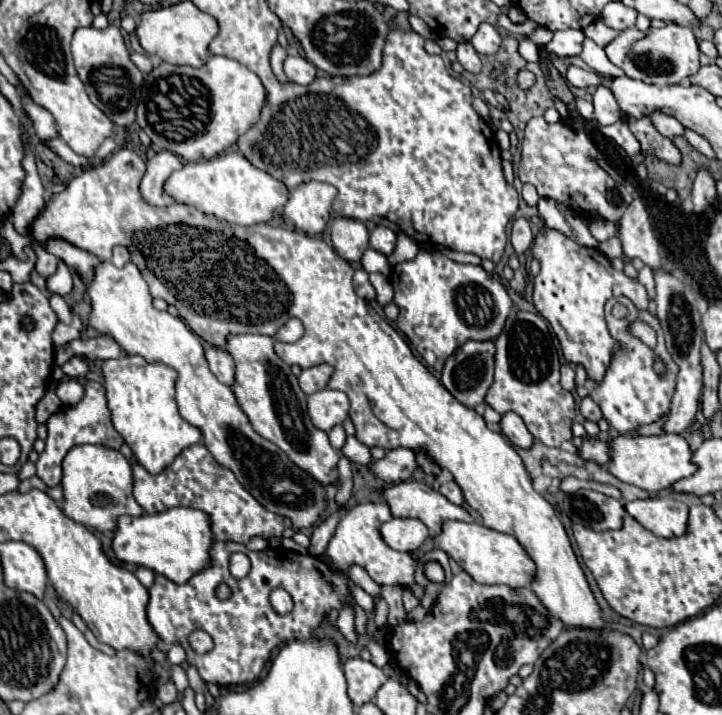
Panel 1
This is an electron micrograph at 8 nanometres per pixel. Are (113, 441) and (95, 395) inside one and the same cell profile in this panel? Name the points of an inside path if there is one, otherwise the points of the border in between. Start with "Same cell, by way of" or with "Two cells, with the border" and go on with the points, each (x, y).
Same cell, by way of (104, 418)

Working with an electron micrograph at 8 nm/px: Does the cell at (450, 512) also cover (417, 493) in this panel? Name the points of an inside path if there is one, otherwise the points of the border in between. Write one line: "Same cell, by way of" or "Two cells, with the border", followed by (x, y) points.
Same cell, by way of (436, 512)

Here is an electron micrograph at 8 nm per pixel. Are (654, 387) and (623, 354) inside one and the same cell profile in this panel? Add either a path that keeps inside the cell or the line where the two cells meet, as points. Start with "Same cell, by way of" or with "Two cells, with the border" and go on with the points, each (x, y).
Same cell, by way of (652, 381), (643, 373)

